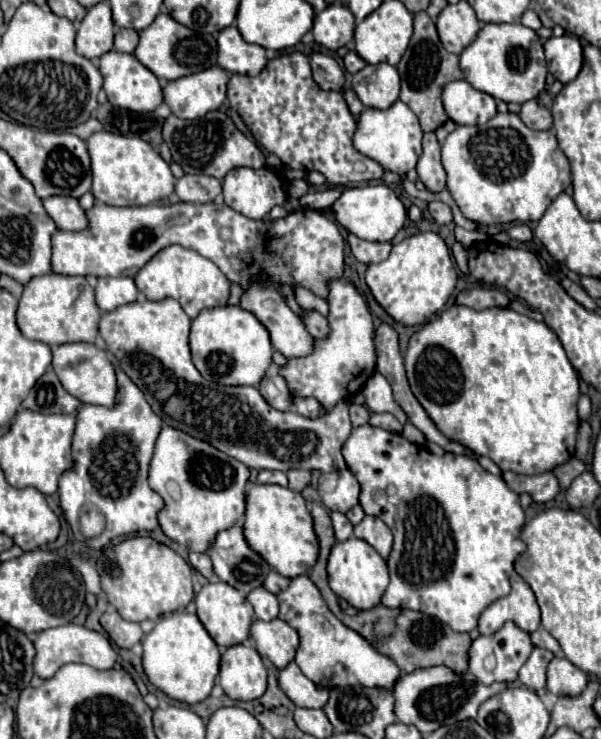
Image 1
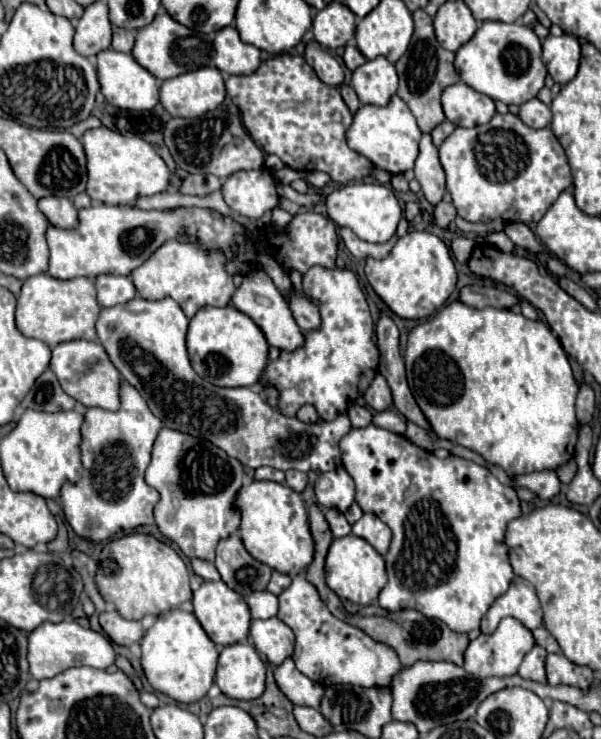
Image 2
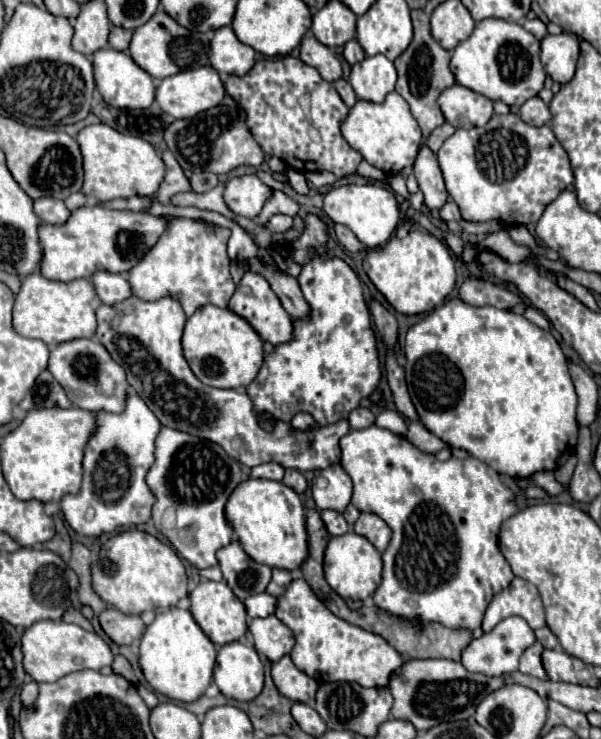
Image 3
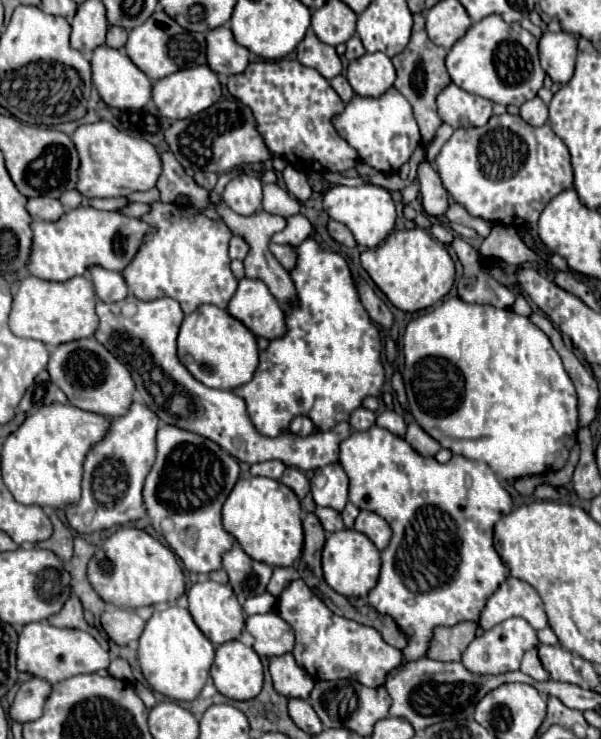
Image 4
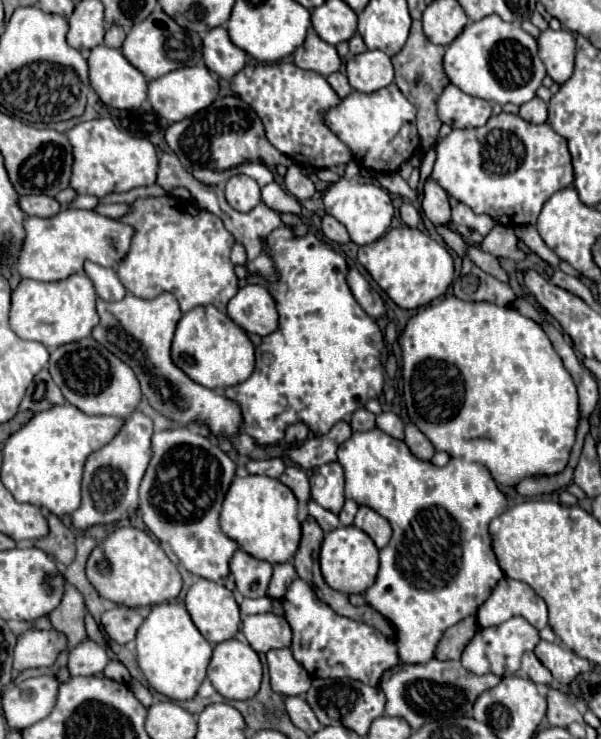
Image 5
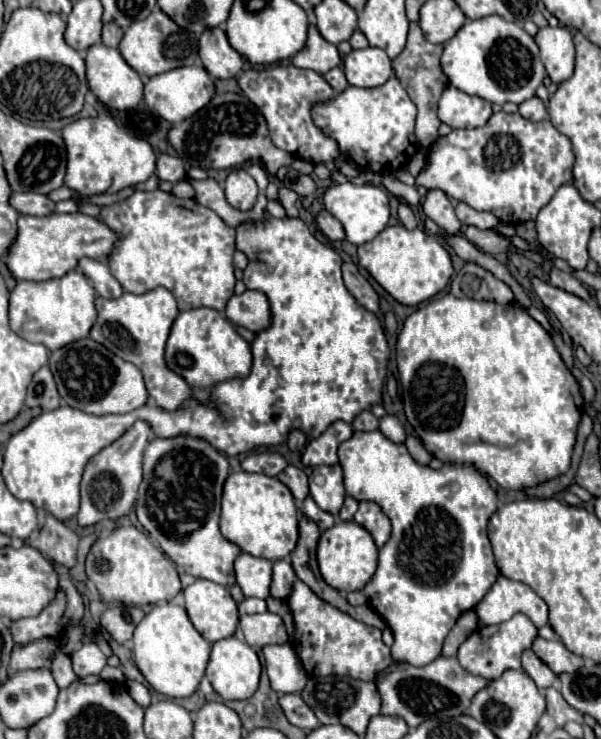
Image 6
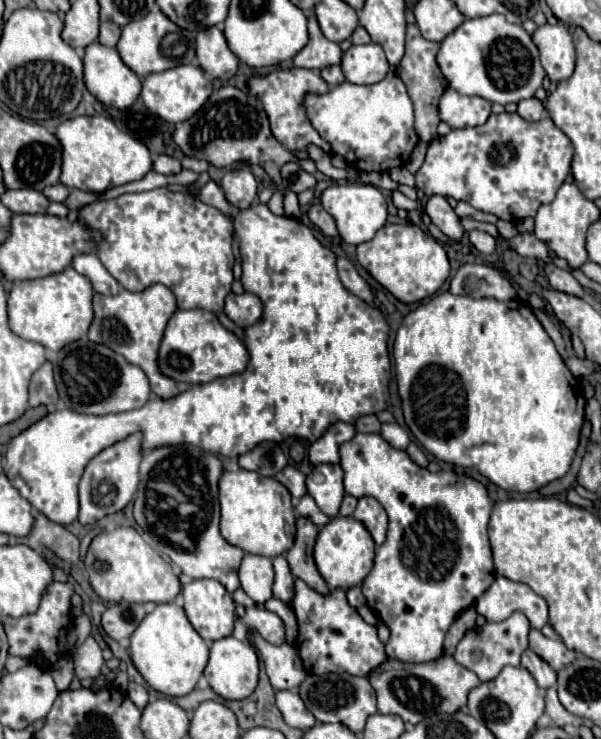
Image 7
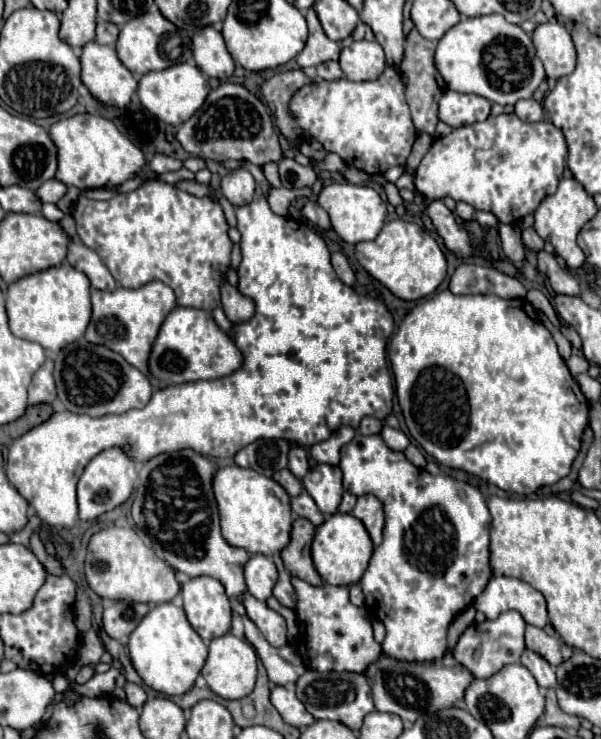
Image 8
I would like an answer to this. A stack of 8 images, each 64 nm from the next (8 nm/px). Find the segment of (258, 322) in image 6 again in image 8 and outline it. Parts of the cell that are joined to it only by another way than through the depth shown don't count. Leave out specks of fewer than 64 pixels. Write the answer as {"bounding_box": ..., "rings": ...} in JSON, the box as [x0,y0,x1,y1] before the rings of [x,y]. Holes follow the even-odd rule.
{"bounding_box":[220,282,254,322],"rings":[[[224,282],[220,286],[220,302],[222,310],[228,316],[230,322],[246,322],[254,314],[254,302],[246,296],[242,296],[230,282]]]}

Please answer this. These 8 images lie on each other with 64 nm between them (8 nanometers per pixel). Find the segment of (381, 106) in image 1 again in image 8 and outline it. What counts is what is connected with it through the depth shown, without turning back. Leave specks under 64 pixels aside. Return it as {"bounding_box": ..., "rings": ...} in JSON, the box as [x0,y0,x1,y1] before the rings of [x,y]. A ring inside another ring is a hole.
{"bounding_box":[338,40,386,82],"rings":[[[354,40],[350,46],[342,48],[338,62],[344,76],[354,82],[376,80],[386,68],[382,46],[368,40]]]}

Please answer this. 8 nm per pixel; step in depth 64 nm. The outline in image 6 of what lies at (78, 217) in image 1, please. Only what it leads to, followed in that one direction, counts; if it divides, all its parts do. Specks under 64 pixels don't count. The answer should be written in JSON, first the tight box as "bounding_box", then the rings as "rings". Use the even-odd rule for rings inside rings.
{"bounding_box":[8,194,54,216],"rings":[[[10,194],[8,204],[20,214],[32,216],[48,216],[54,212],[54,202],[44,194]]]}

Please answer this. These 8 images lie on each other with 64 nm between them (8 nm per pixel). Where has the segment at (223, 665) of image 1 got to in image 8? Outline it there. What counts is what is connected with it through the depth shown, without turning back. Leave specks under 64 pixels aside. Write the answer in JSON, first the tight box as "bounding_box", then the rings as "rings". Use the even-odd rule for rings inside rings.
{"bounding_box":[202,634,258,700],"rings":[[[224,634],[224,636],[214,638],[210,642],[210,654],[208,654],[206,664],[202,668],[202,676],[204,676],[206,684],[210,686],[210,690],[214,694],[218,694],[220,698],[226,698],[226,700],[238,700],[238,698],[248,696],[252,692],[252,688],[254,688],[256,662],[258,662],[256,652],[246,640],[240,640],[240,638],[232,636],[232,634]],[[238,664],[240,664],[240,670],[236,668]]]}

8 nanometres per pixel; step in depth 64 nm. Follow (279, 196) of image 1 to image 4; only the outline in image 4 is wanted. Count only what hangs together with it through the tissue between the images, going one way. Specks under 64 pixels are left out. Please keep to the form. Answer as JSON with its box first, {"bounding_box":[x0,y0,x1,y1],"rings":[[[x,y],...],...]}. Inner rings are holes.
{"bounding_box":[222,174,262,216],"rings":[[[246,174],[236,176],[226,184],[226,188],[222,192],[222,200],[236,214],[250,216],[256,210],[260,210],[260,206],[262,206],[262,184],[254,176],[246,176]]]}

